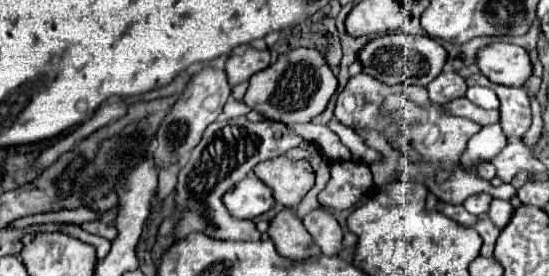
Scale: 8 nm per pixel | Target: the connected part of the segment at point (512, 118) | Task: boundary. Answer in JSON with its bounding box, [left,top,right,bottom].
[466,74,532,140]

